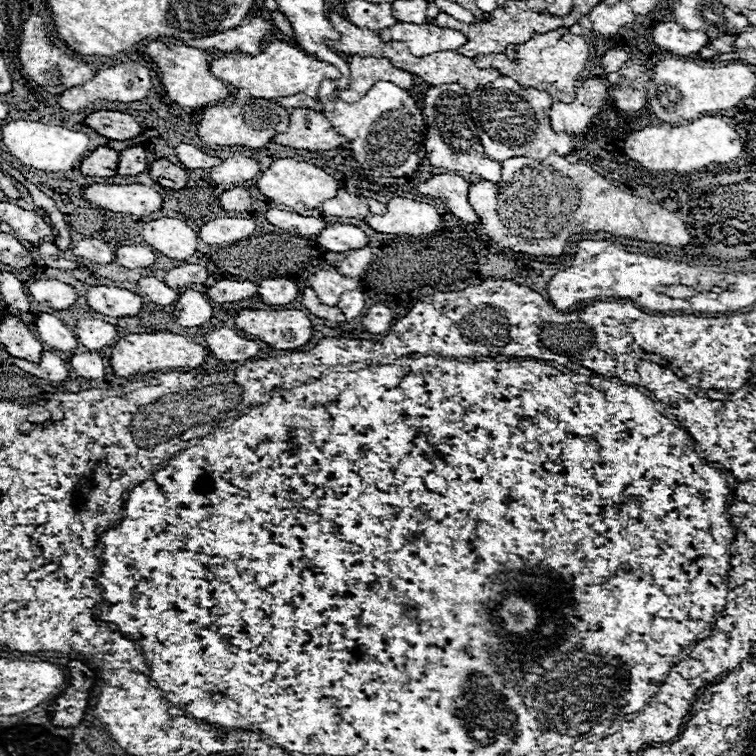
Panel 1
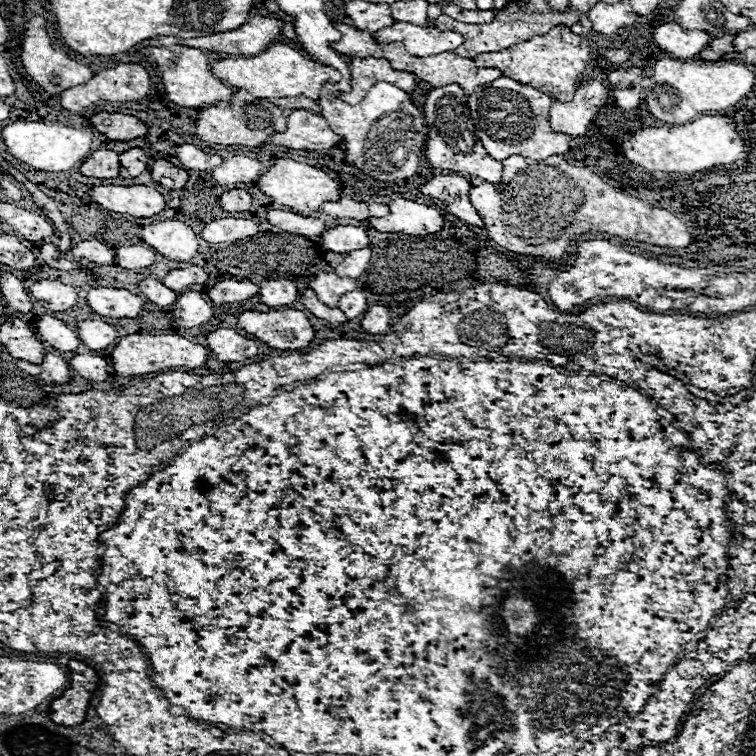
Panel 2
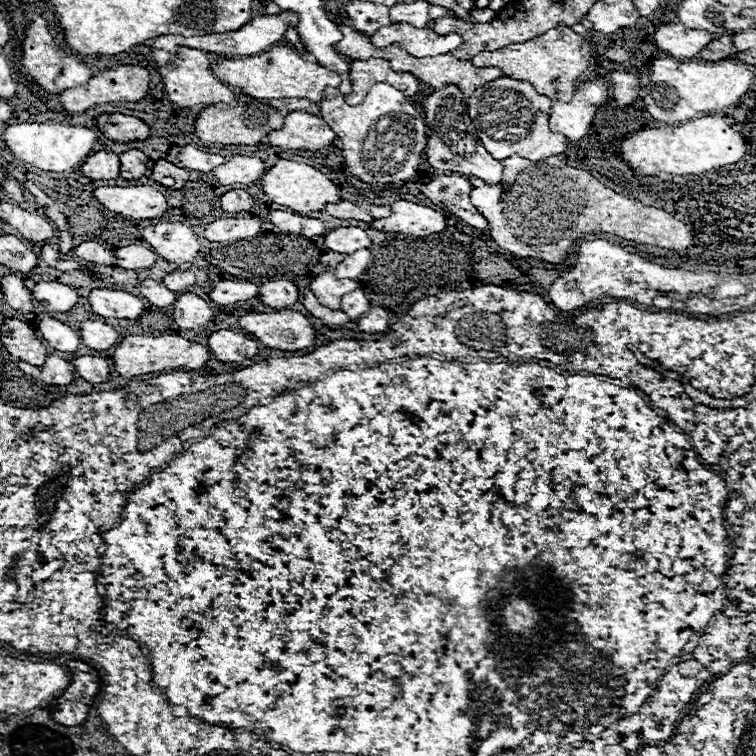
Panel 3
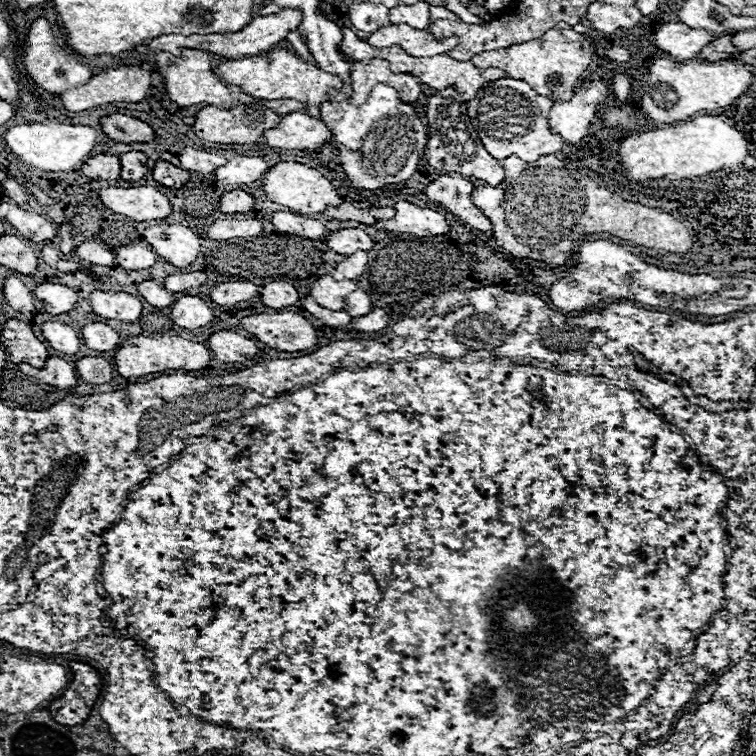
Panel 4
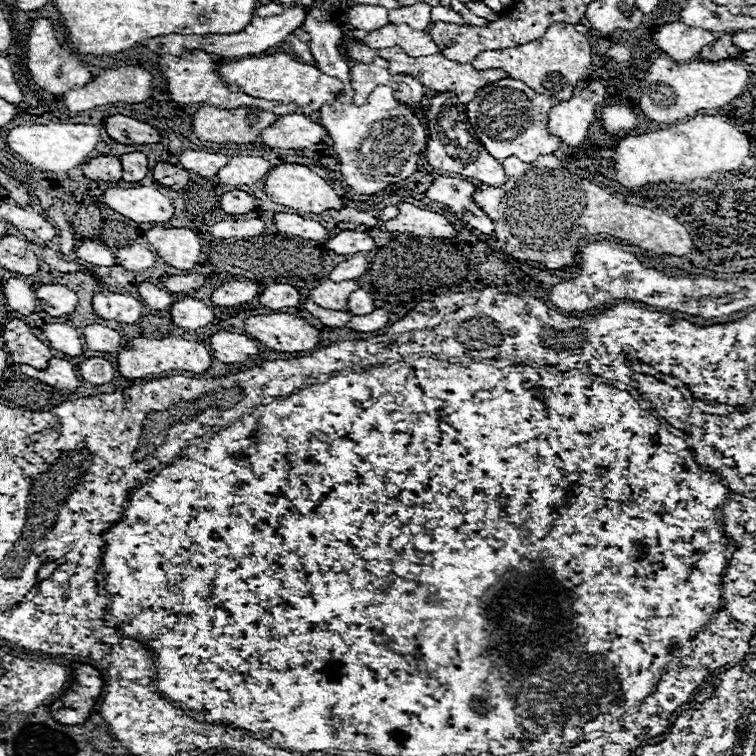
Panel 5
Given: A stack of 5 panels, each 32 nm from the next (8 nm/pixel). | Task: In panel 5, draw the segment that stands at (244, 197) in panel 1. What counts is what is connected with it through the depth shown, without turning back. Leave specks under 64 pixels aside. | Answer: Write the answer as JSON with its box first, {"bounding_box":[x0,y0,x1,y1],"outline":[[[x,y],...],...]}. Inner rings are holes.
{"bounding_box":[220,190,256,214],"outline":[[[232,190],[232,192],[226,192],[220,200],[220,206],[222,206],[222,212],[224,214],[246,214],[254,208],[256,200],[254,196],[242,192],[242,190]]]}

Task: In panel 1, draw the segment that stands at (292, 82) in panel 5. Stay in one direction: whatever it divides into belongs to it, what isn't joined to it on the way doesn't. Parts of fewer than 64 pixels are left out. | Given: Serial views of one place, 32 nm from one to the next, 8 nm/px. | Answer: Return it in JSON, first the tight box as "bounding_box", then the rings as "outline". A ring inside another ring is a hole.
{"bounding_box":[210,40,340,98],"outline":[[[282,40],[264,42],[260,52],[254,56],[244,52],[218,56],[210,62],[210,72],[218,76],[218,80],[222,80],[224,84],[232,84],[238,90],[248,90],[252,98],[282,98],[298,92],[318,98],[318,88],[324,78],[340,78],[340,70],[334,64],[322,62],[306,54],[302,48]]]}

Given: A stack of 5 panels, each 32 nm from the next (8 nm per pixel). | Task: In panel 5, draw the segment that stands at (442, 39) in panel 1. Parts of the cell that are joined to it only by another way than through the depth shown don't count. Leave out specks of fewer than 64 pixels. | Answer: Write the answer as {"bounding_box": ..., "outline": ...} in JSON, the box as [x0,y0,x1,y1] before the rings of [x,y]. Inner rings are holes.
{"bounding_box":[362,24,440,56],"outline":[[[388,24],[386,28],[378,28],[370,32],[362,42],[370,44],[370,48],[400,46],[410,56],[432,56],[440,52],[440,48],[434,44],[428,32],[414,30],[408,24],[400,24],[400,26]]]}

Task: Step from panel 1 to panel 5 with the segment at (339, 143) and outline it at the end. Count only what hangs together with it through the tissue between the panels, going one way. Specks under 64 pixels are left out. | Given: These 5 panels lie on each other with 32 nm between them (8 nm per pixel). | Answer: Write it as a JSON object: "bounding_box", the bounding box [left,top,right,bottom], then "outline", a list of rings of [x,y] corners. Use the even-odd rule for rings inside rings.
{"bounding_box":[260,112,328,150],"outline":[[[292,112],[280,116],[280,120],[276,120],[274,126],[266,128],[260,134],[260,142],[270,148],[302,150],[302,148],[312,148],[316,144],[322,144],[326,136],[328,132],[320,122],[314,122],[302,112]]]}

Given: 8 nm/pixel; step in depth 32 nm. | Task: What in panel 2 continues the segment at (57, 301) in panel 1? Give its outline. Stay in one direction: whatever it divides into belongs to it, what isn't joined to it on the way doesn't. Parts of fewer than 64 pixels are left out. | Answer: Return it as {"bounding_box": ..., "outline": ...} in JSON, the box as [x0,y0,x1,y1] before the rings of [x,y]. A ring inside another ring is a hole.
{"bounding_box":[30,280,78,312],"outline":[[[40,280],[30,286],[30,294],[48,310],[64,312],[72,308],[78,300],[76,290],[58,280]]]}

